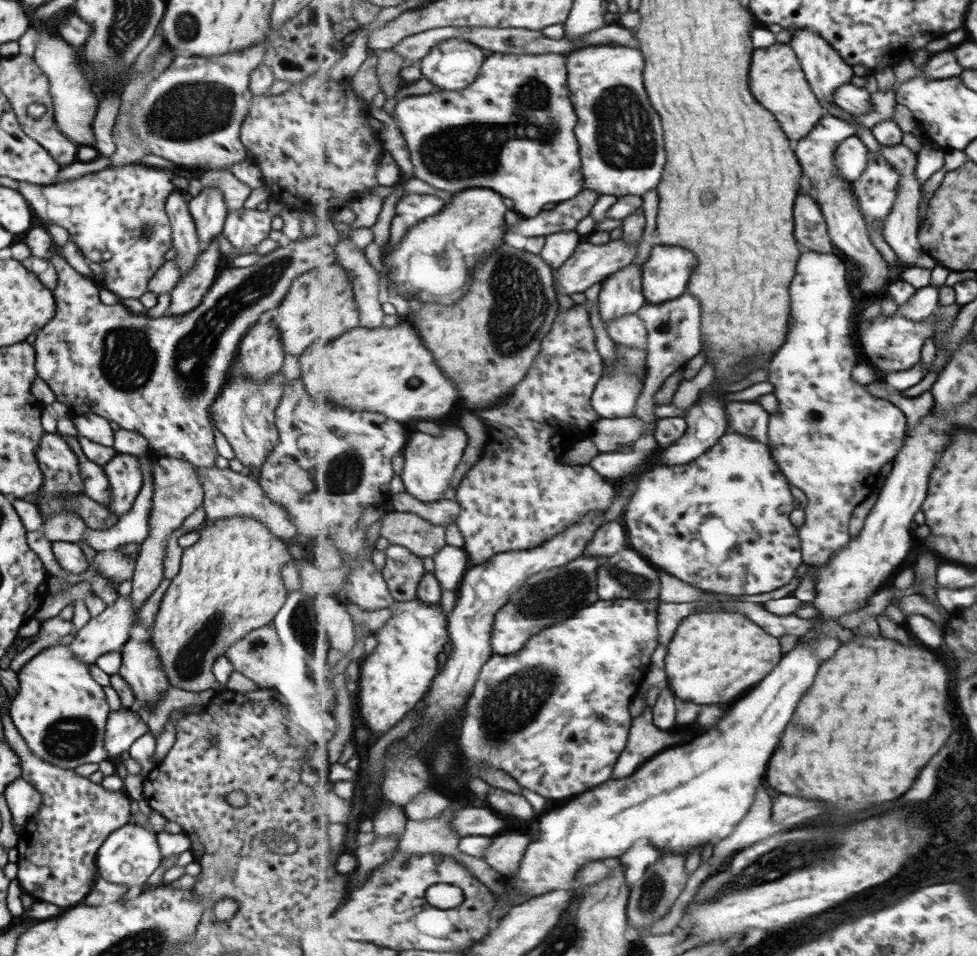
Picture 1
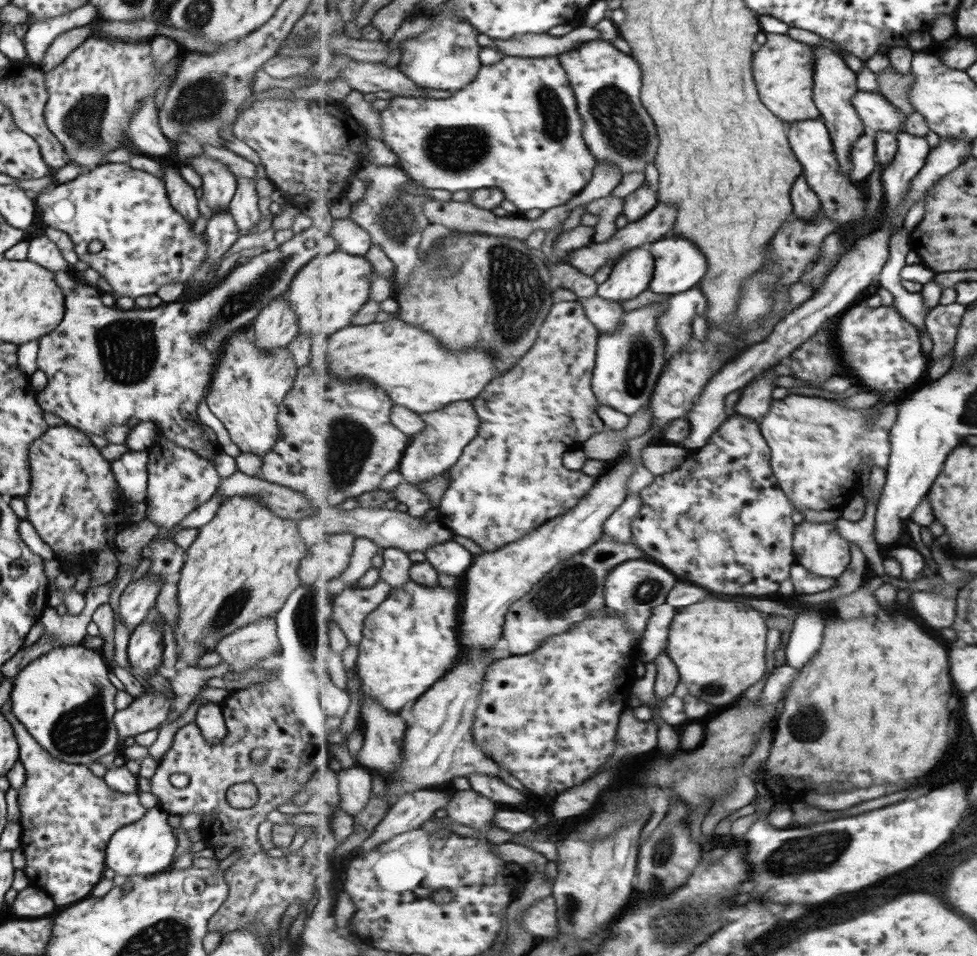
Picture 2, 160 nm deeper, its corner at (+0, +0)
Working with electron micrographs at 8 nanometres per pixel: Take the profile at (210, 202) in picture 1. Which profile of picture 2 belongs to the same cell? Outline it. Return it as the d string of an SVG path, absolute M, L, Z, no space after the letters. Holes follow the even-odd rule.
M205 153L199 156L184 158L180 161L189 165L201 179L201 199L211 211L224 211L228 208L237 188L236 178L222 162L208 157Z

